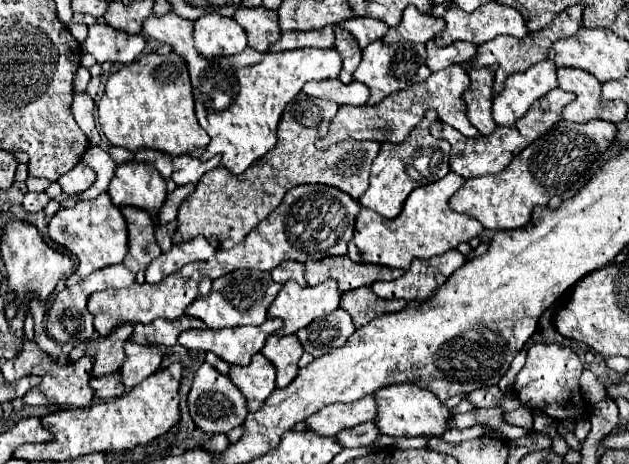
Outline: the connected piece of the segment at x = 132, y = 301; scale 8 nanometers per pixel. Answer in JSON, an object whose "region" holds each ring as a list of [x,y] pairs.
{"region":[[[191,262],[177,270],[175,274],[167,276],[159,284],[133,284],[123,290],[103,290],[95,292],[89,298],[89,312],[95,318],[95,330],[101,336],[107,336],[111,330],[115,330],[121,324],[151,324],[157,318],[165,320],[177,320],[185,314],[185,308],[195,302],[201,296],[207,296],[211,292],[211,278],[203,274],[203,262]]]}

